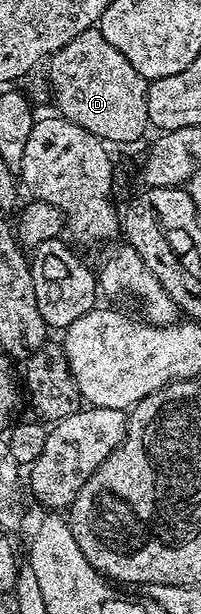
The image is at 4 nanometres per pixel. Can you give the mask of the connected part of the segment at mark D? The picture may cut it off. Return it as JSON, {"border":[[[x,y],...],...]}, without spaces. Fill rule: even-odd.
{"border":[[[94,27],[75,35],[67,47],[48,58],[49,81],[53,84],[56,112],[71,123],[91,131],[106,143],[137,141],[150,128],[147,115],[149,82]]]}

